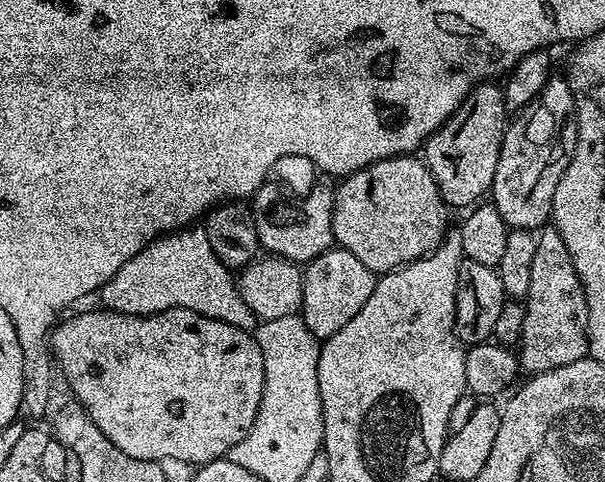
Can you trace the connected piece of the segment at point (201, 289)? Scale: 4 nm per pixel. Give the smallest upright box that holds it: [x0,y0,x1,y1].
[99,225,257,331]

